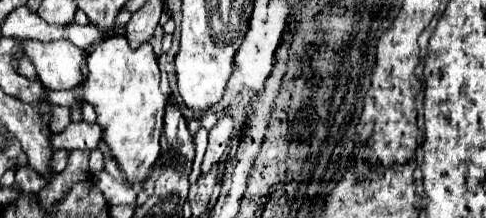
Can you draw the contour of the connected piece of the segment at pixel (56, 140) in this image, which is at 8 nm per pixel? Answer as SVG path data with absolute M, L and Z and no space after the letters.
M75 121L69 123L61 133L51 133L50 142L52 147L58 149L97 149L97 143L101 141L101 127L97 123L87 121Z

